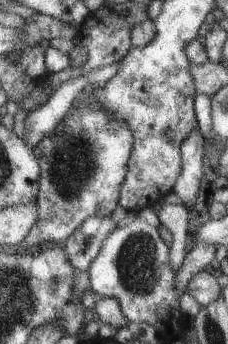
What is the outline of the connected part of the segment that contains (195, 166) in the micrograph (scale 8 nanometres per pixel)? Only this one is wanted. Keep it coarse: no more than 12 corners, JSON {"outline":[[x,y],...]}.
{"outline":[[207,136],[184,140],[184,172],[173,190],[185,207],[201,194]]}

